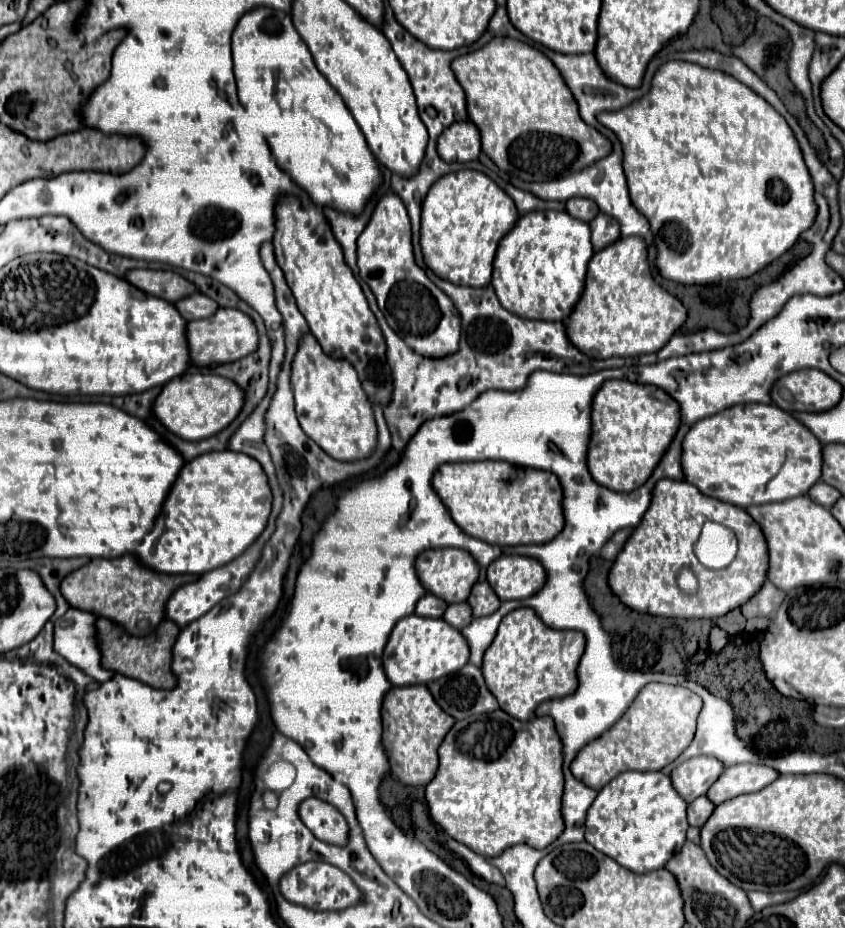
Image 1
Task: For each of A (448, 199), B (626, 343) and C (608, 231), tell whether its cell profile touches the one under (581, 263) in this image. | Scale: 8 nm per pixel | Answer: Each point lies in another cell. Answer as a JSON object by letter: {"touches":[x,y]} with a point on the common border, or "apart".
{"A":{"touches":[498,247]},"B":{"touches":[583,290]},"C":{"touches":[590,237]}}

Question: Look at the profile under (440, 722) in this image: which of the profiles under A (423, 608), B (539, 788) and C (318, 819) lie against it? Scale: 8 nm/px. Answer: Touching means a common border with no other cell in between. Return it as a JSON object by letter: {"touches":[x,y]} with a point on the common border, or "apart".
{"A":"apart","B":{"touches":[438,753]},"C":"apart"}

